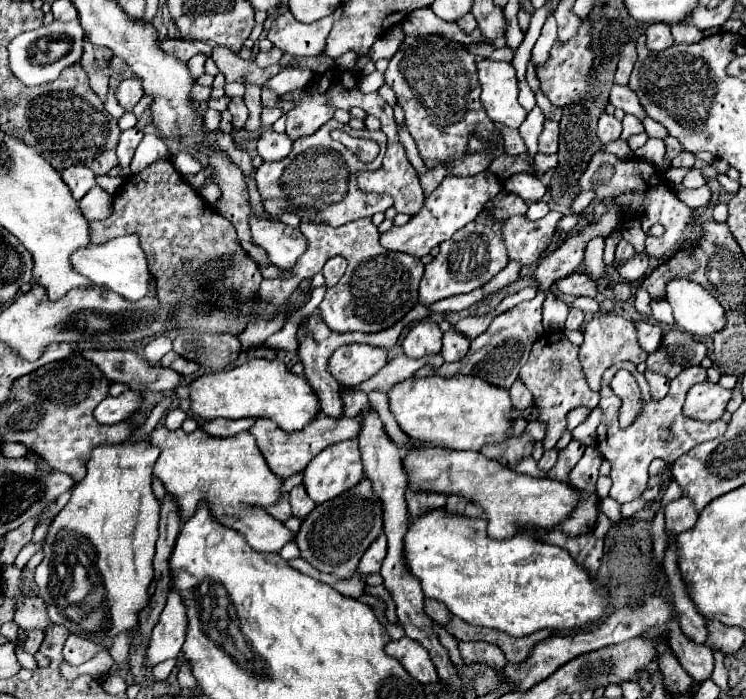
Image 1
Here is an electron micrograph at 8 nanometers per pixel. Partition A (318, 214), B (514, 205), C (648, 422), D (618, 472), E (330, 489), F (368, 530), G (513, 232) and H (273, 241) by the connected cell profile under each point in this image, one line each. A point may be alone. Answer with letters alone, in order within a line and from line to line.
A
B
C D
E
F
G
H

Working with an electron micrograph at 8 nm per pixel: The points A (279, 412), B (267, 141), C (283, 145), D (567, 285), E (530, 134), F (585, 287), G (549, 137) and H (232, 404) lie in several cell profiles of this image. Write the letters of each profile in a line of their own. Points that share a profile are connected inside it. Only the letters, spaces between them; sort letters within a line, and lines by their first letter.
A H
B C
D F
E
G

